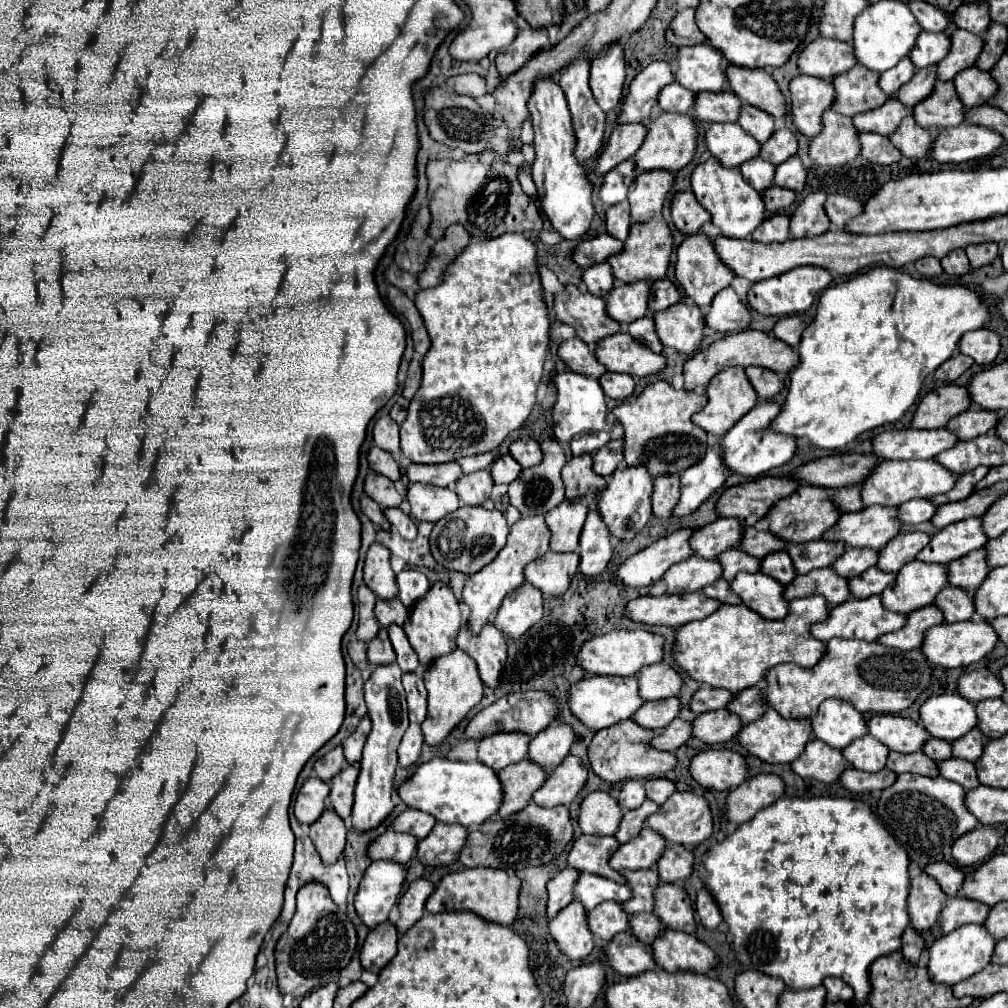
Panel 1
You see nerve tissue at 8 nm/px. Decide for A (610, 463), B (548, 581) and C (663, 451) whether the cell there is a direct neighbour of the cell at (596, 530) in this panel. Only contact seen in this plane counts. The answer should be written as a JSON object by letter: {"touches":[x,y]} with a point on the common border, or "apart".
{"A":"apart","B":{"touches":[579,560]},"C":"apart"}

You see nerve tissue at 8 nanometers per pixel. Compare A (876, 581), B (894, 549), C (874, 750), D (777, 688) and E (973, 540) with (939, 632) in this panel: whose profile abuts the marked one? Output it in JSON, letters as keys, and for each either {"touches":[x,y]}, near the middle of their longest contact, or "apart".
{"A":"apart","B":"apart","C":"apart","D":{"touches":[926,657]},"E":"apart"}

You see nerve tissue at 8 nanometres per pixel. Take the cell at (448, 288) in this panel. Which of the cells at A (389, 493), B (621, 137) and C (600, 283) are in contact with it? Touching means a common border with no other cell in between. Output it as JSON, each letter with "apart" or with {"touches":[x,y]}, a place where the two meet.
{"A":"apart","B":"apart","C":"apart"}

